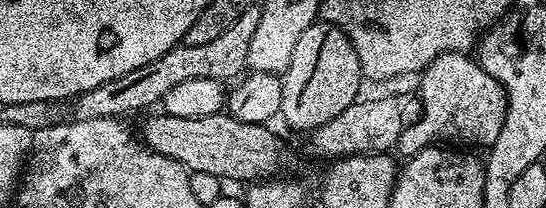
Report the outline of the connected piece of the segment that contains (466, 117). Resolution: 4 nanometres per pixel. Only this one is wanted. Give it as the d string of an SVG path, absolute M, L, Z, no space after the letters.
M467 53L437 55L437 59L418 74L417 81L423 110L417 123L401 131L401 139L397 139L394 152L400 158L411 157L432 143L450 143L455 147L489 147L497 143L501 123L505 123L507 114L507 92L489 71L480 67L474 56Z

